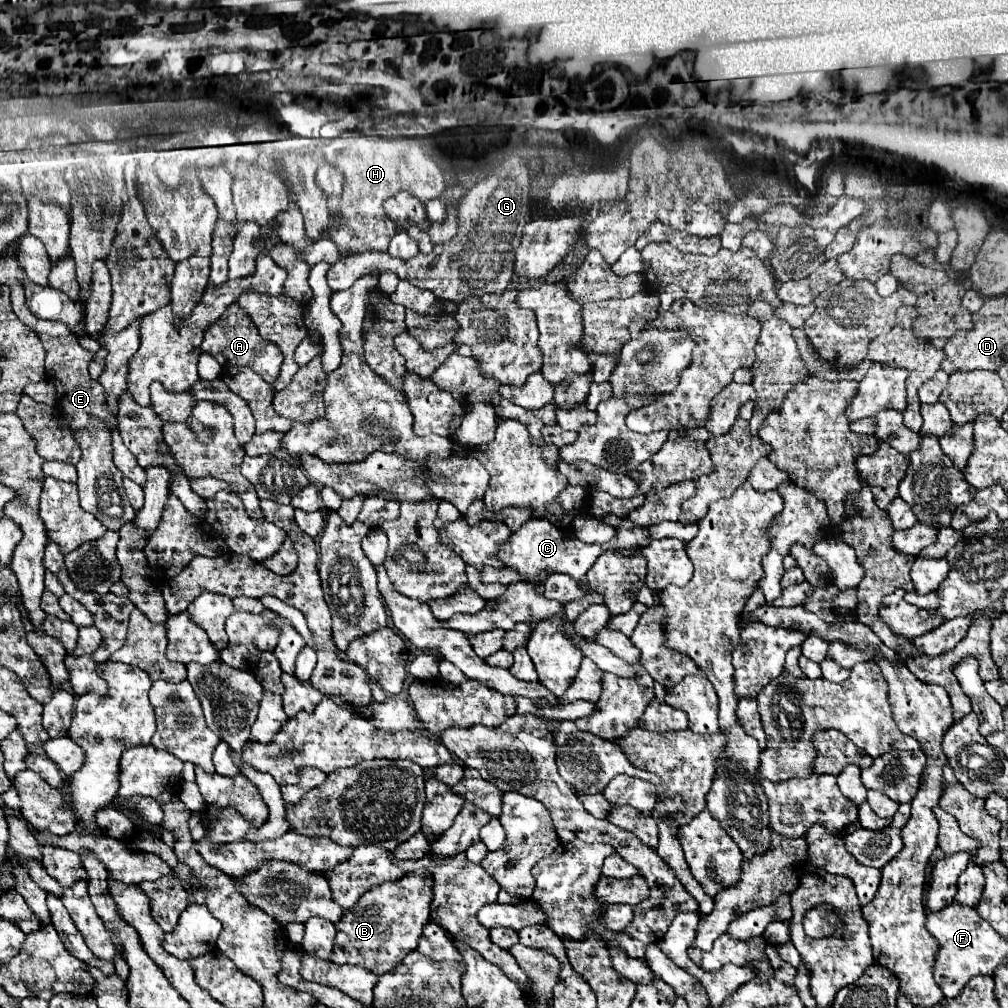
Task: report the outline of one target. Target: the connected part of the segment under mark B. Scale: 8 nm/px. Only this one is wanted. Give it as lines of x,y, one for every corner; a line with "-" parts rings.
418,869
396,883
384,883
364,893
356,907
352,907
354,911
348,911
348,915
336,923
332,961
338,965
360,965
370,969
374,975
394,969
408,953
418,947
422,929
430,921
432,889
430,873
426,869

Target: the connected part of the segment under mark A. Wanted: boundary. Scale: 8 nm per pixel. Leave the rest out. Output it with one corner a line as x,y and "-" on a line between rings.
228,307
226,313
216,323
212,323
212,327
208,327
208,331
204,335
204,341
202,341
202,353
212,355
224,369
250,367
266,383
274,383
278,379
280,363
283,362
283,355
278,347
264,340
248,315
238,313
238,307

